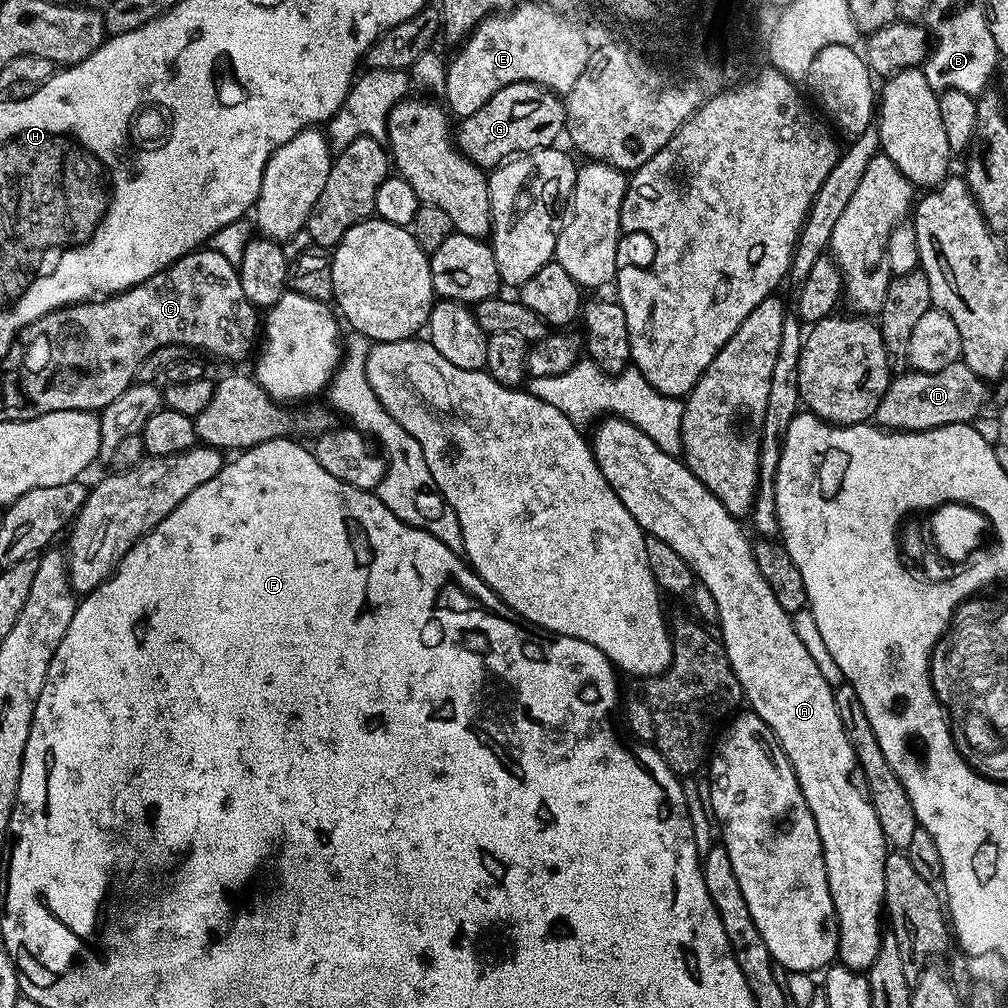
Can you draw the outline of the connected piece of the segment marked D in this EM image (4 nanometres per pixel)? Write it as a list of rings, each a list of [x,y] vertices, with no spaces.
[[[956,360],[950,366],[942,366],[937,372],[908,370],[905,376],[897,375],[889,383],[884,397],[876,407],[875,423],[884,430],[902,432],[925,432],[947,424],[971,424],[981,415],[984,399],[988,396],[989,385],[964,364]]]

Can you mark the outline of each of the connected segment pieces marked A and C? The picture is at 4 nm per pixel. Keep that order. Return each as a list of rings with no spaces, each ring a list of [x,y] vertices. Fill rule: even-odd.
[[[610,418],[599,421],[601,424],[596,432],[596,441],[593,439],[590,444],[596,465],[645,533],[657,536],[670,545],[692,567],[695,579],[706,590],[710,590],[716,603],[719,635],[740,683],[743,699],[752,703],[751,711],[764,719],[776,735],[776,741],[796,771],[796,781],[800,783],[802,794],[810,806],[810,814],[814,814],[818,838],[824,851],[830,898],[836,911],[836,926],[840,929],[839,963],[856,972],[864,972],[874,958],[878,958],[880,949],[880,915],[883,917],[886,912],[884,867],[890,845],[882,834],[882,826],[878,826],[878,814],[874,814],[867,791],[858,783],[856,755],[850,738],[844,733],[840,707],[836,705],[837,693],[833,685],[826,682],[814,658],[810,658],[802,638],[796,632],[793,617],[774,598],[766,578],[762,578],[756,565],[753,545],[750,540],[748,544],[740,529],[741,521],[728,513],[726,506],[692,473],[683,459],[671,452],[664,452],[628,420],[606,419]]]
[[[197,250],[181,256],[175,264],[171,265],[163,274],[152,277],[150,282],[136,285],[128,291],[119,293],[120,302],[115,305],[110,298],[101,299],[99,302],[84,302],[79,306],[72,306],[67,311],[60,310],[49,315],[43,321],[44,336],[36,336],[30,345],[32,352],[40,362],[51,364],[52,350],[59,344],[79,344],[88,335],[89,359],[99,361],[104,365],[105,370],[96,373],[94,381],[97,389],[93,393],[92,400],[98,410],[118,398],[133,383],[137,375],[137,368],[143,360],[155,352],[158,348],[169,346],[181,346],[189,344],[192,348],[201,348],[204,352],[213,352],[216,356],[225,356],[228,360],[240,360],[252,348],[252,339],[258,336],[258,315],[257,309],[242,294],[242,282],[235,263],[232,264],[220,252],[204,252]]]

